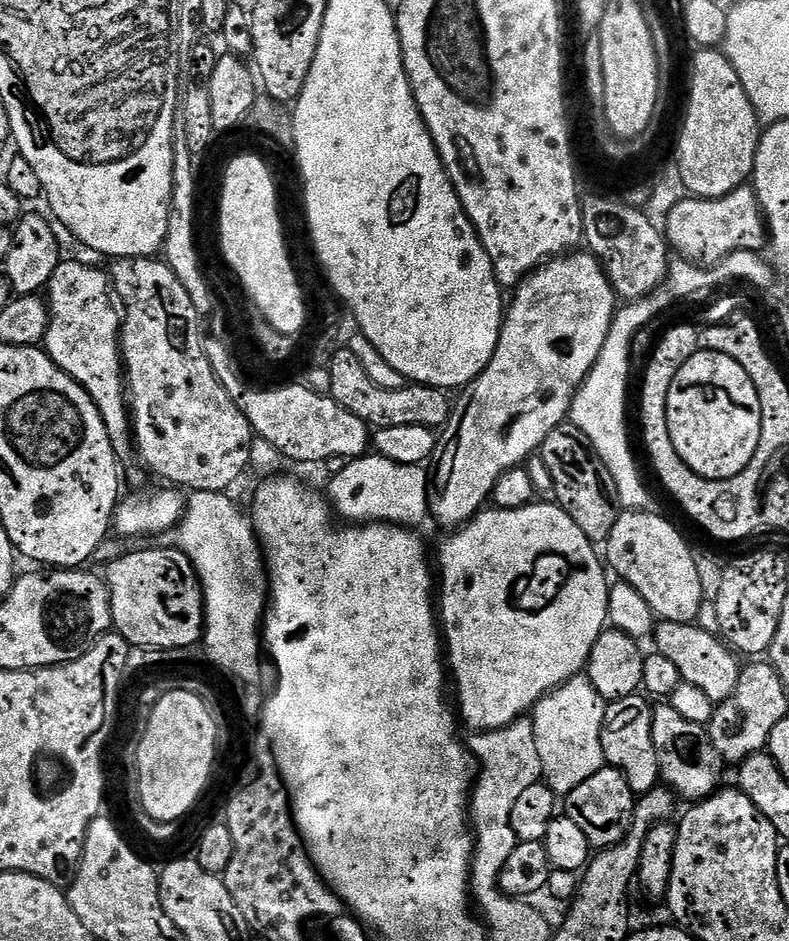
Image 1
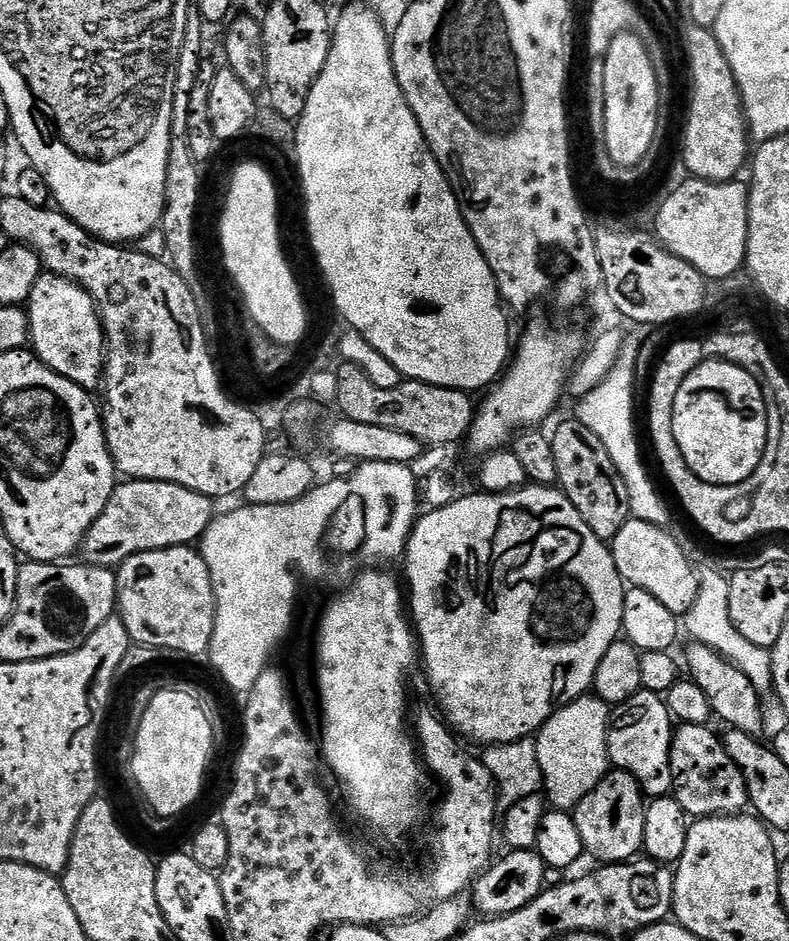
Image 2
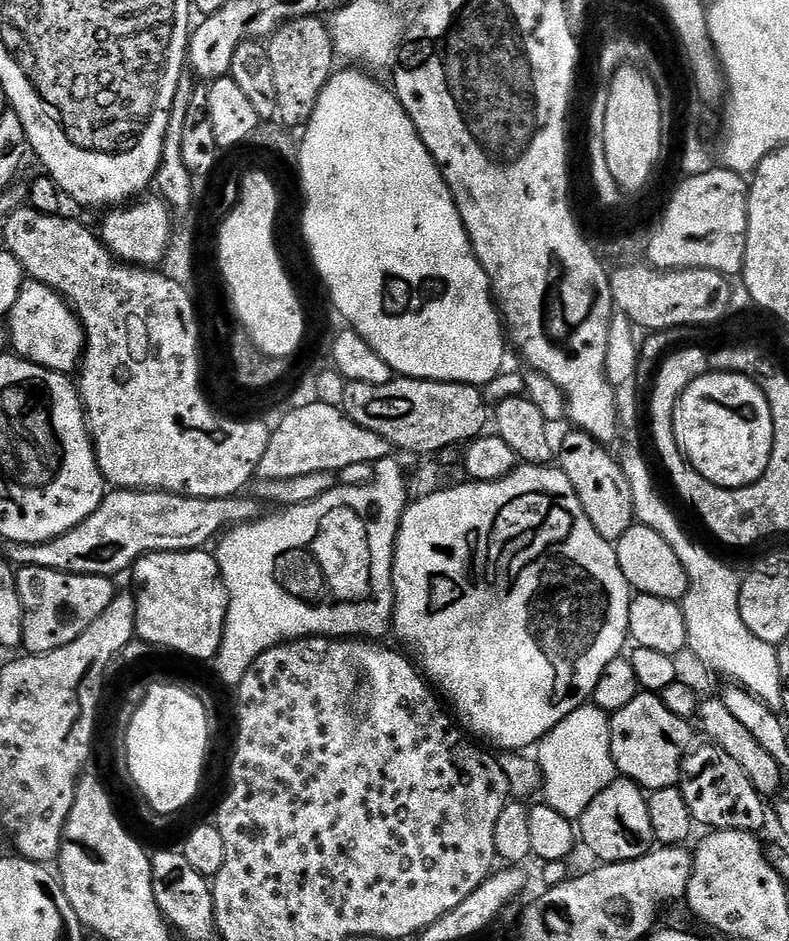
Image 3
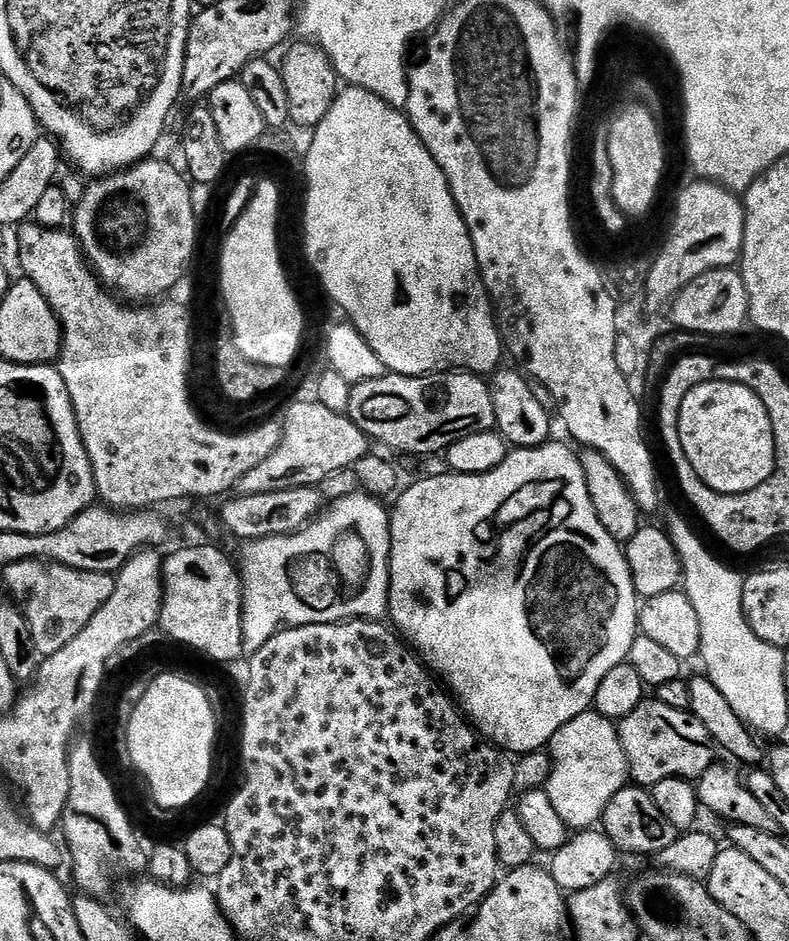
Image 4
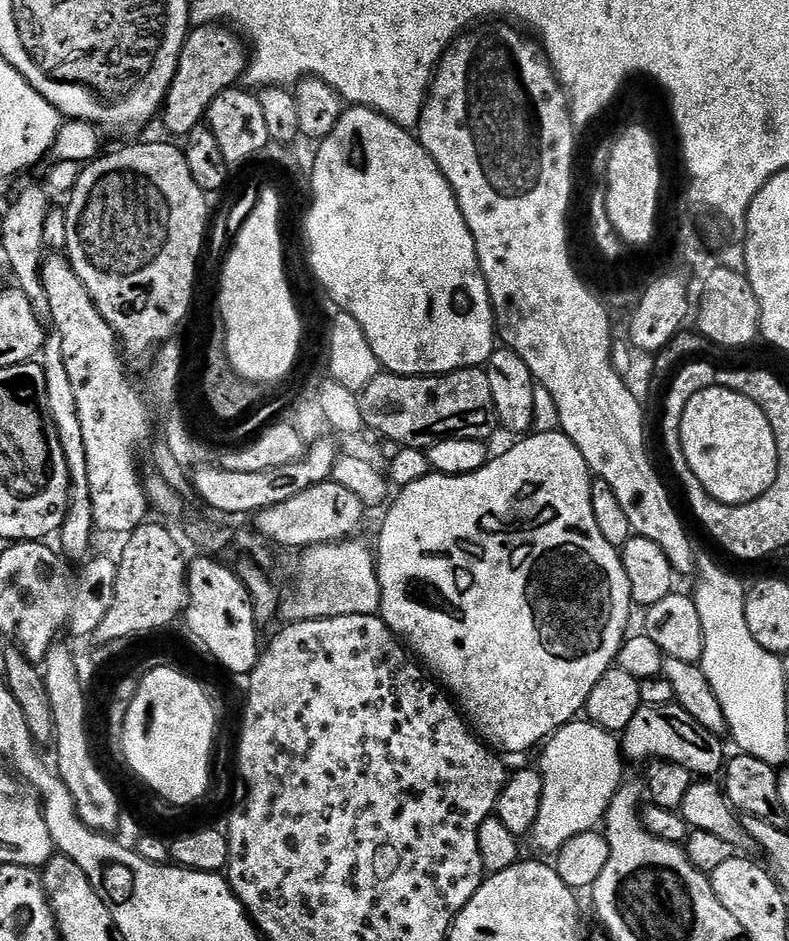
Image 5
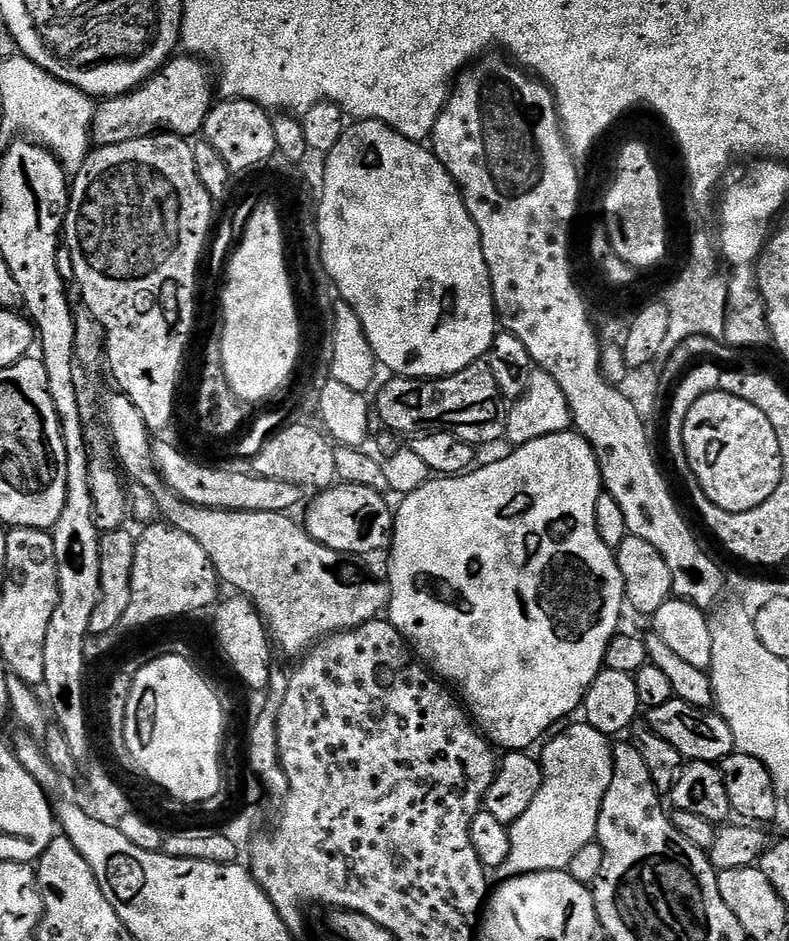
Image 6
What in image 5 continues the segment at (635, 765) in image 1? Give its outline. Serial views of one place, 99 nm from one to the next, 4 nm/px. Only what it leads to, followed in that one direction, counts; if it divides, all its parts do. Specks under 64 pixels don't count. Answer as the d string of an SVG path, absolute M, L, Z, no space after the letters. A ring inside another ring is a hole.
M641 703L638 714L622 734L622 752L629 761L667 762L686 766L697 777L712 778L725 767L724 744L717 733L706 730L678 703L652 705Z

